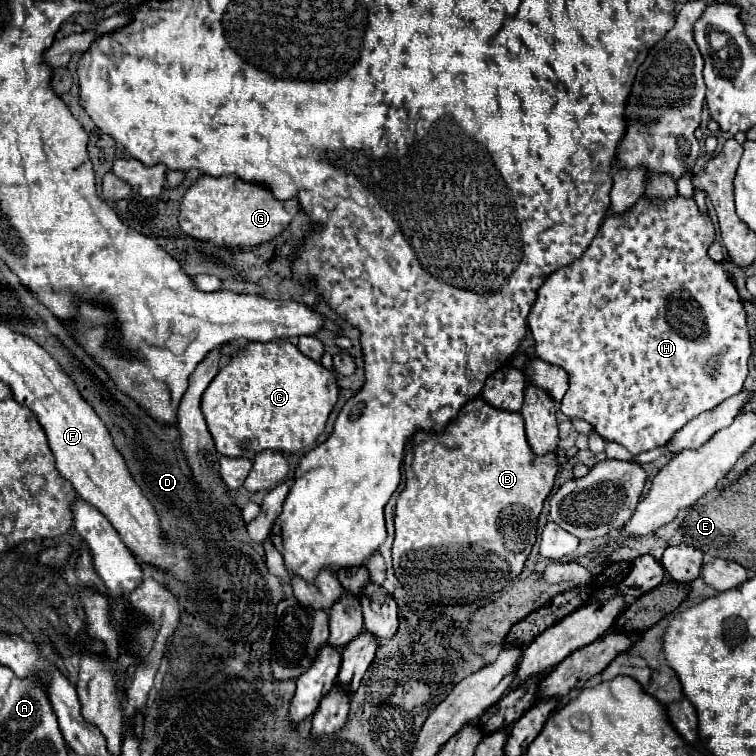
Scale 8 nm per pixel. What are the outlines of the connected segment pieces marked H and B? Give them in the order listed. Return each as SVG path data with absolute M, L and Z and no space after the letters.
M674 196L670 200L648 200L640 198L638 204L626 212L624 216L608 216L584 252L582 258L574 260L570 266L564 266L550 274L548 280L538 290L536 302L528 314L528 326L532 330L532 336L536 340L536 356L548 364L562 366L570 376L570 388L566 396L560 402L560 410L568 418L582 418L598 430L598 434L604 440L614 440L630 450L632 456L652 450L656 446L666 444L682 426L686 426L690 420L694 420L698 414L716 408L726 398L738 394L744 386L744 380L748 376L748 358L752 356L750 348L750 336L746 326L746 314L744 306L740 302L740 296L734 288L734 284L728 280L722 264L708 258L708 246L714 242L714 226L708 218L708 214L700 214L694 200L684 200L680 196Z
M482 398L468 400L458 416L436 436L418 430L414 446L404 456L406 484L396 502L396 538L392 546L394 574L414 602L472 604L502 590L514 580L536 542L538 516L558 474L556 454L532 454L518 412L502 412Z

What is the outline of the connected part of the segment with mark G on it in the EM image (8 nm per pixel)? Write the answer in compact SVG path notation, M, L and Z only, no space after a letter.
M200 176L188 188L180 208L180 228L196 240L210 240L224 246L256 246L280 234L290 220L298 214L298 200L276 200L262 184L244 182L238 176Z

